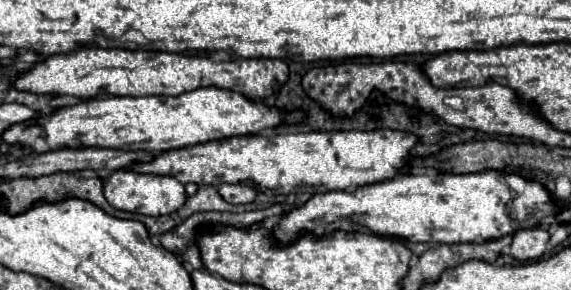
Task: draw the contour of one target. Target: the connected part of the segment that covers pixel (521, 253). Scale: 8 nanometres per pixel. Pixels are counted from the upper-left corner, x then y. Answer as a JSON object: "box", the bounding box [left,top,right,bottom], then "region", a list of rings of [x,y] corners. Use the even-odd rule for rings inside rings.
{"box":[511,229,549,261],"region":[[[525,229],[513,235],[511,257],[517,261],[535,261],[543,257],[549,247],[549,233],[543,229]]]}

